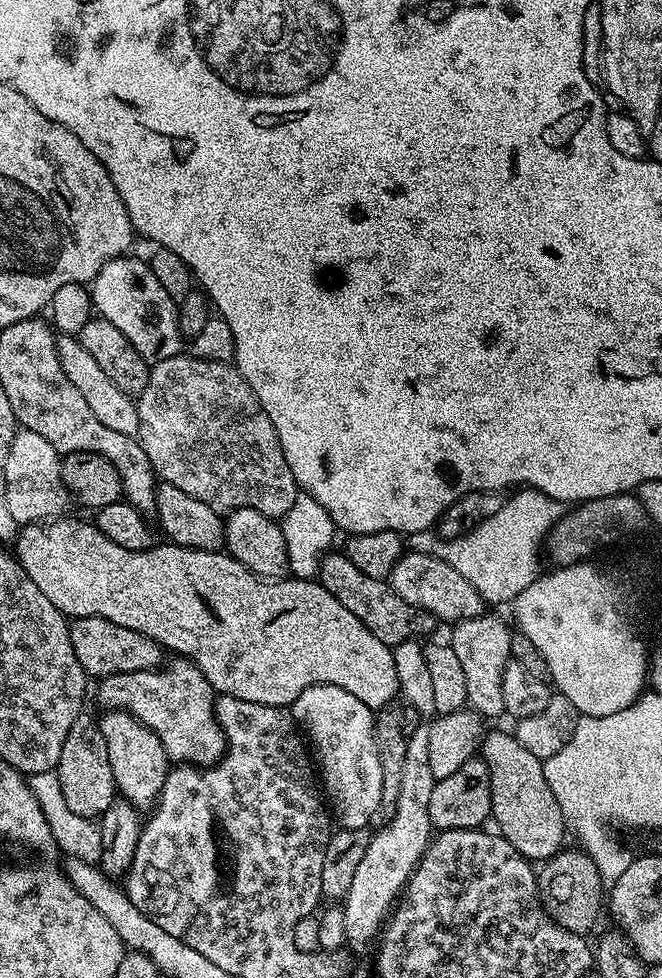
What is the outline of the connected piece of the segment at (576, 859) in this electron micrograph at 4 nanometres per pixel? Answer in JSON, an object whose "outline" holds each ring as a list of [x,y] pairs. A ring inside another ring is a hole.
{"outline":[[[561,850],[549,860],[543,861],[538,872],[540,900],[544,909],[548,911],[548,916],[554,922],[558,922],[558,926],[587,937],[588,931],[600,920],[600,907],[605,907],[606,885],[602,874],[598,874],[598,866],[594,866],[587,852],[568,851]]]}

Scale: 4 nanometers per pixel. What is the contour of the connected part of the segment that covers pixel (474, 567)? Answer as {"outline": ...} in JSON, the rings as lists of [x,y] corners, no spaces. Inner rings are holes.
{"outline":[[[521,487],[505,499],[502,510],[499,510],[498,514],[481,520],[456,540],[446,541],[441,539],[435,531],[429,530],[411,533],[407,537],[406,544],[409,549],[447,560],[450,566],[458,570],[463,578],[466,578],[466,581],[477,588],[478,594],[489,605],[504,604],[507,600],[509,603],[515,601],[516,596],[522,594],[522,590],[526,590],[526,586],[530,586],[530,582],[534,582],[537,576],[541,575],[540,556],[542,560],[542,549],[545,547],[548,532],[560,521],[565,511],[565,505],[561,501],[550,498],[546,494],[536,491],[535,488]]]}

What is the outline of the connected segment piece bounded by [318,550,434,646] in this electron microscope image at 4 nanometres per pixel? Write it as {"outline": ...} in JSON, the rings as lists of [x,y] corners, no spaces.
{"outline":[[[329,551],[321,559],[318,580],[326,590],[330,590],[330,594],[334,594],[334,598],[338,598],[338,602],[342,602],[342,606],[346,606],[346,610],[350,610],[350,614],[354,614],[354,618],[358,618],[358,622],[362,622],[362,626],[366,626],[366,630],[370,630],[370,634],[374,634],[374,638],[378,638],[389,646],[395,646],[407,640],[424,638],[434,624],[434,617],[431,613],[426,609],[412,608],[404,602],[392,589],[387,579],[379,580],[370,578],[370,574],[362,574],[362,570],[358,570],[358,566],[354,566],[354,562],[350,562],[350,558],[344,555],[343,551]]]}

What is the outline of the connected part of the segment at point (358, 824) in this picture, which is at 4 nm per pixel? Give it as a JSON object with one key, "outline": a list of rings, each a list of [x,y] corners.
{"outline":[[[319,684],[302,690],[290,705],[290,711],[293,720],[306,733],[315,759],[324,756],[324,762],[318,768],[322,773],[323,791],[332,788],[330,796],[336,796],[335,808],[340,808],[340,817],[335,823],[344,820],[340,828],[368,828],[376,812],[381,811],[382,798],[382,762],[376,764],[378,746],[374,738],[376,718],[373,709],[354,698],[350,690],[342,690],[342,686]]]}

